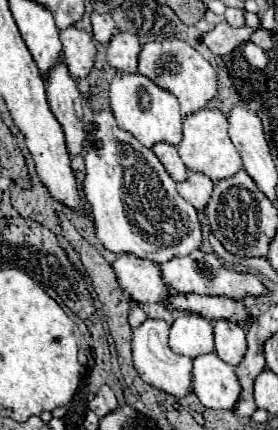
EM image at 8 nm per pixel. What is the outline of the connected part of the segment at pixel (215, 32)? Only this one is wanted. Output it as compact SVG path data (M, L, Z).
M219 23L217 27L213 27L209 33L205 33L203 43L211 49L211 53L215 55L229 55L235 47L243 45L249 41L251 33L255 29L243 25L243 27L231 27L227 23Z

